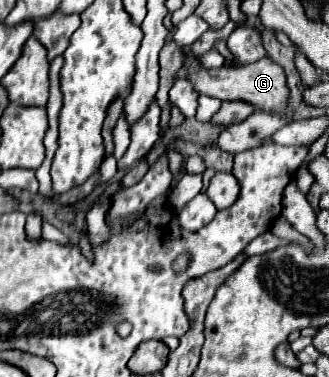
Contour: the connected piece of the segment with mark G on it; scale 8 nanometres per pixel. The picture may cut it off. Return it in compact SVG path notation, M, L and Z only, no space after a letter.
M184 57L184 65L186 65L186 69L190 69L188 79L198 93L218 97L222 101L234 101L234 99L250 101L254 107L270 111L270 109L280 109L288 99L284 69L280 65L276 65L274 61L270 61L268 57L264 57L256 63L244 65L244 67L224 67L222 65L218 69L206 69L200 65L200 61Z

